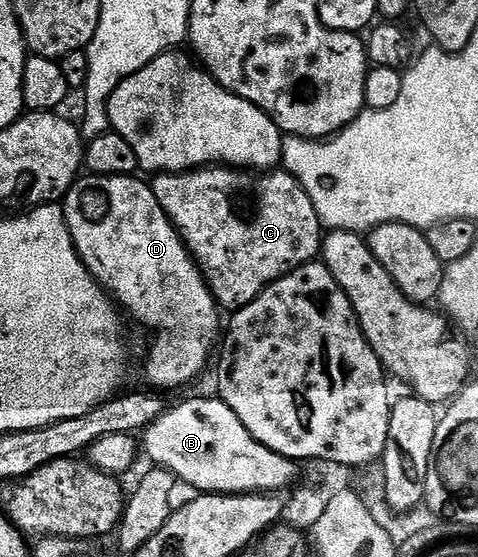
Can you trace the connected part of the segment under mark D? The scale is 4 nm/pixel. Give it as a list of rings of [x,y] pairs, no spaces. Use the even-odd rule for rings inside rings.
[[[89,174],[78,177],[63,199],[63,209],[71,240],[83,264],[93,273],[93,279],[105,287],[128,317],[130,314],[139,325],[157,333],[153,338],[153,347],[149,350],[145,374],[153,385],[150,387],[166,392],[165,390],[173,390],[176,386],[187,385],[192,378],[197,378],[204,372],[205,365],[209,362],[209,353],[216,342],[218,345],[219,335],[223,330],[223,314],[200,266],[185,247],[181,233],[163,212],[152,185],[148,181],[140,182],[139,179],[140,177],[128,174]]]

